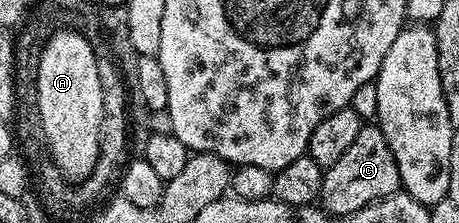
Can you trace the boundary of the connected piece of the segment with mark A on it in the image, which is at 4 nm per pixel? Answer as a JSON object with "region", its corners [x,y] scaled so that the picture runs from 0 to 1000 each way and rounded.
{"region":[[[163,130],[124,139],[89,233],[81,305],[83,493],[105,614],[111,709],[139,798],[192,798],[218,695],[218,578],[227,534],[222,381],[214,359],[214,238]]]}

